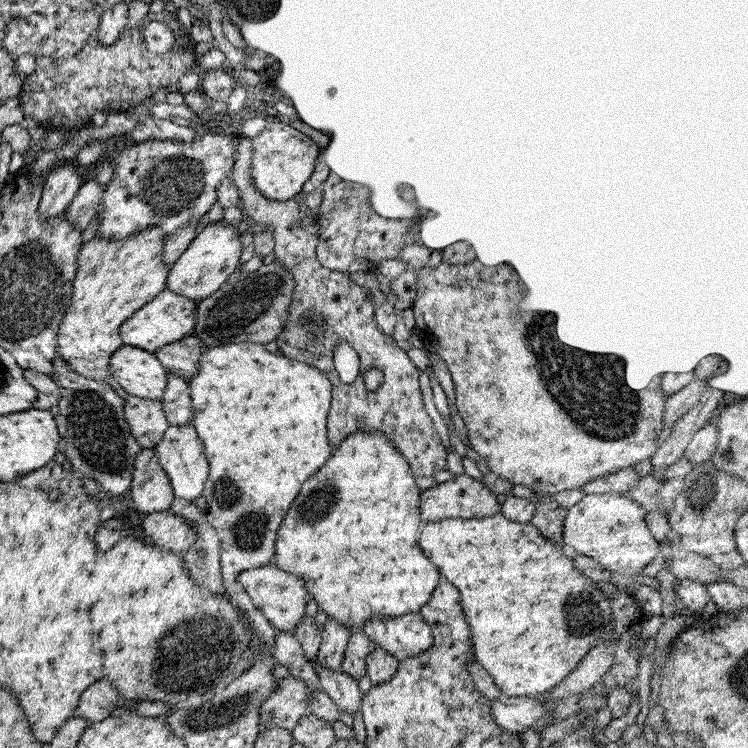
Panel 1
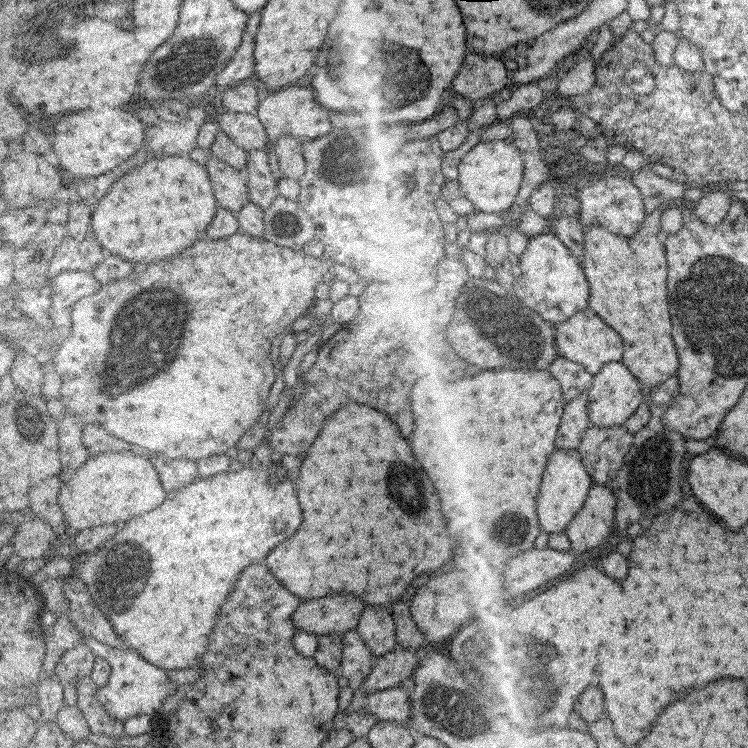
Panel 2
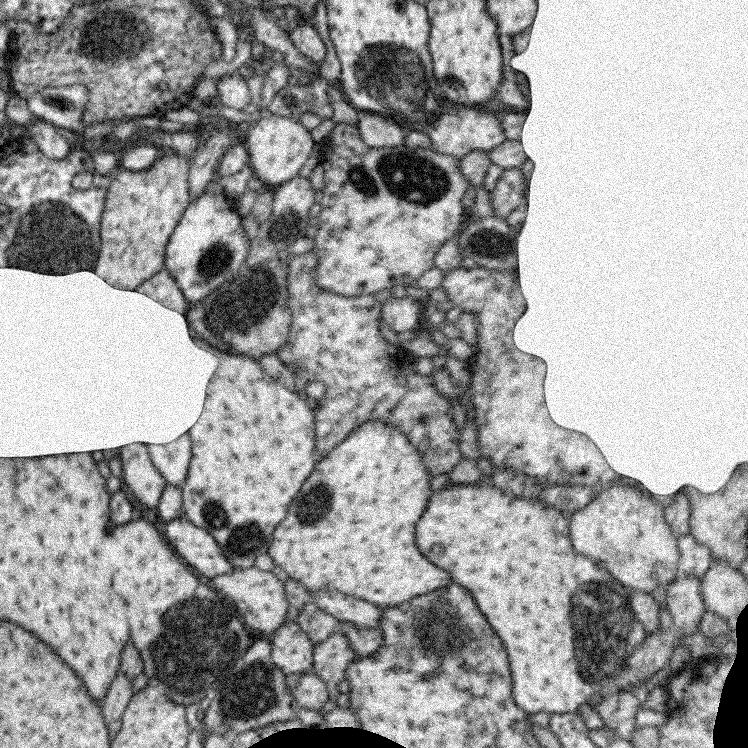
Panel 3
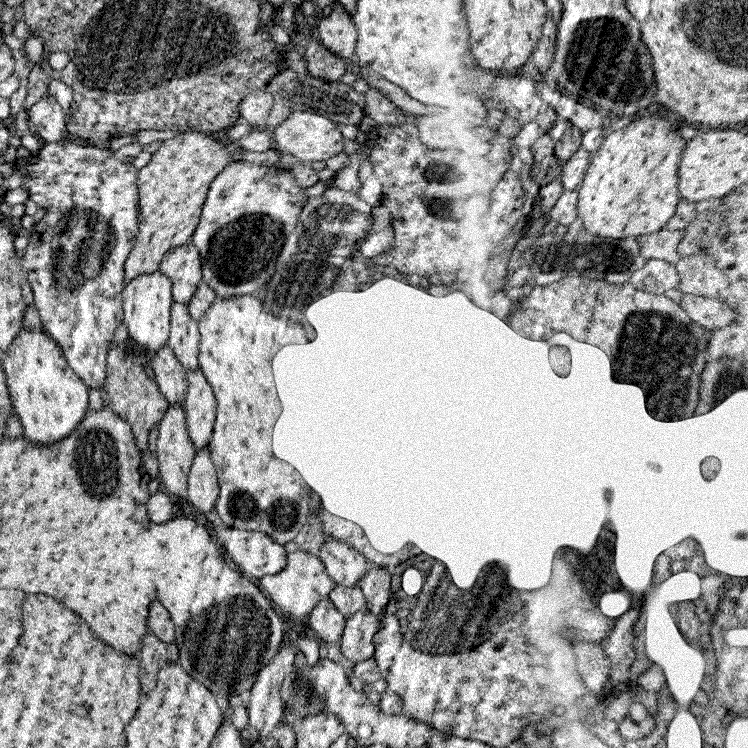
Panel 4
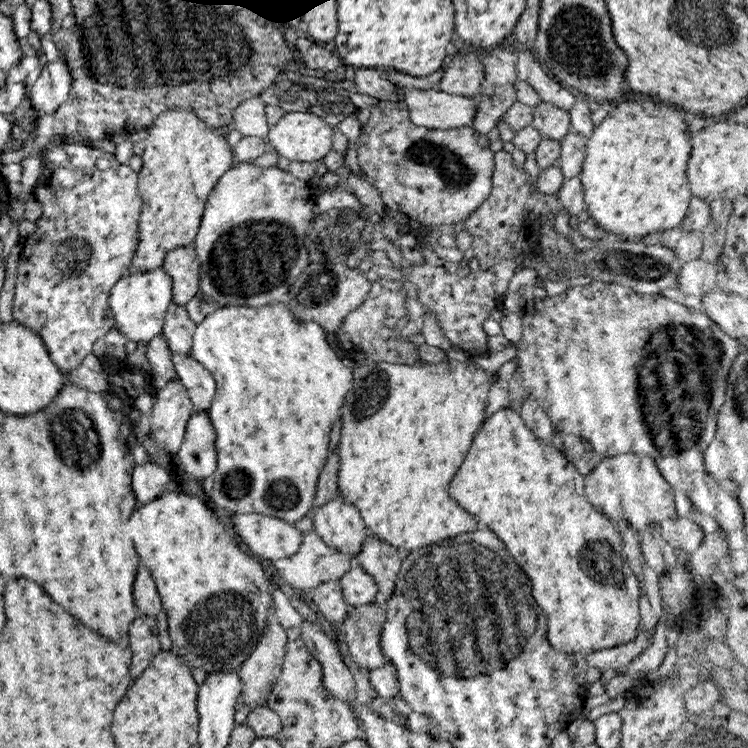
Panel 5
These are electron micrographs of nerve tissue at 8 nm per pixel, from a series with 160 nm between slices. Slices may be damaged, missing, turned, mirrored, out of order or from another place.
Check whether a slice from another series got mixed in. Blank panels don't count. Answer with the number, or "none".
none

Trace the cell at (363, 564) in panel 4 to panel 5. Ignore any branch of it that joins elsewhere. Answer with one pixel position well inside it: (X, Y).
(338, 522)

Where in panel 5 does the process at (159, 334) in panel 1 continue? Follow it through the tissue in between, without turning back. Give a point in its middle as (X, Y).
(182, 266)

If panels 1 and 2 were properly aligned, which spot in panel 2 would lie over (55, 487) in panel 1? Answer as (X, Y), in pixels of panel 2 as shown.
(687, 546)

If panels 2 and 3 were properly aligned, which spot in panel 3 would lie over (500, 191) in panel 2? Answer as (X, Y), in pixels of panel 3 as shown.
(261, 167)

